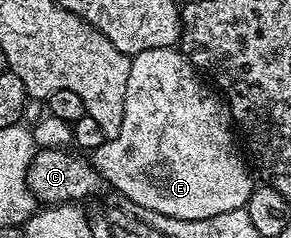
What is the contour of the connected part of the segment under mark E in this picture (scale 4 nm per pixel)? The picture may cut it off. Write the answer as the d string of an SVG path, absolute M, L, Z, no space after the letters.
M167 46L149 49L131 57L127 91L124 94L124 120L121 121L120 132L116 137L107 139L104 145L94 150L90 159L98 170L98 174L101 175L108 186L111 185L126 199L140 206L143 211L154 211L160 215L172 216L174 219L204 219L205 217L216 216L217 213L245 209L249 198L251 198L252 191L256 187L255 181L252 182L250 172L243 158L238 155L238 148L231 128L233 130L234 121L225 99L203 80L199 71L195 69L190 59L182 51Z

